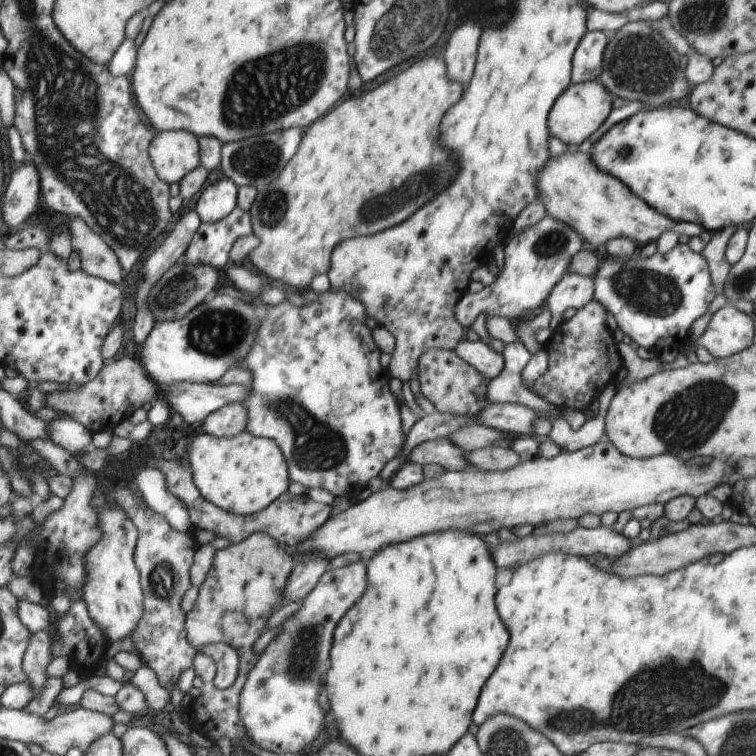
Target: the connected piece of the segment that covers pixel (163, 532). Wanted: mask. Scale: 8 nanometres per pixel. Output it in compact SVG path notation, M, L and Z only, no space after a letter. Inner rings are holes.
M135 484L109 486L106 498L116 502L136 526L138 539L134 561L140 572L140 585L144 594L144 614L132 632L132 642L139 657L158 678L160 686L173 695L176 703L180 693L178 679L183 671L192 668L196 649L188 642L185 630L185 612L181 608L182 597L191 588L190 568L194 562L196 541L184 532L174 530L166 518L154 512L144 501Z

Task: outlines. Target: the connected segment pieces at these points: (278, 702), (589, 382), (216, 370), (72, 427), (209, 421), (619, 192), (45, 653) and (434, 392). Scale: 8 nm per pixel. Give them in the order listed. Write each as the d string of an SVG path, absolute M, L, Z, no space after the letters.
M358 561L322 574L300 611L280 624L281 632L248 672L238 700L238 716L246 738L259 748L276 754L305 754L328 728L326 699L320 692L324 671L336 626L366 592L366 570L366 563Z
M592 300L584 308L576 310L576 314L570 320L562 321L554 331L554 337L547 343L548 369L545 373L539 374L534 382L524 382L526 388L530 388L534 394L560 410L569 407L582 411L588 409L605 386L614 381L618 370L625 366L621 360L621 354L617 349L613 333L606 325L606 313L606 308L600 302Z
M225 294L211 295L203 304L196 306L185 318L179 320L162 320L155 322L154 330L150 330L148 338L140 344L140 362L148 376L152 378L158 386L174 386L180 382L190 382L192 384L215 383L224 374L234 368L238 362L250 354L250 348L256 340L256 332L260 326L258 312L254 312L258 304L245 302L241 299Z
M62 414L60 418L54 418L48 422L48 440L53 444L64 448L72 456L78 458L80 452L86 452L92 446L92 433L90 433L81 423L75 422L72 418Z
M238 402L226 404L212 414L208 414L202 422L202 428L205 434L232 438L246 431L246 424L248 424L248 412L244 404Z
M571 149L560 156L550 156L546 166L534 176L534 184L548 215L576 230L591 249L607 246L608 242L616 238L630 238L642 248L650 242L657 242L668 230L689 238L700 237L704 230L698 224L677 222L656 212L644 200L634 196L618 178L598 170L588 152Z
M40 630L40 632L32 633L29 648L26 650L24 658L26 682L34 690L32 699L40 696L44 682L50 678L47 675L47 668L53 659L53 644L48 631Z
M436 348L426 350L418 360L417 374L422 396L434 404L437 412L474 416L489 404L486 400L486 386L491 381L459 358L455 351Z

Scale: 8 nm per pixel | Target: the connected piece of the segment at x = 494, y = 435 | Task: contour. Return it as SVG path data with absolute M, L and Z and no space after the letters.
M472 424L472 426L464 426L458 432L450 434L450 442L454 442L456 446L460 446L462 450L474 451L482 448L494 446L496 442L507 438L508 433L495 430L486 426Z

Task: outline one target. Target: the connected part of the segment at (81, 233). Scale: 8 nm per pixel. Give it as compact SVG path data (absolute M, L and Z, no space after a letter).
M71 218L68 226L70 226L73 250L78 252L82 261L81 270L86 274L122 286L122 266L116 254L104 243L104 240L92 232L82 218Z

